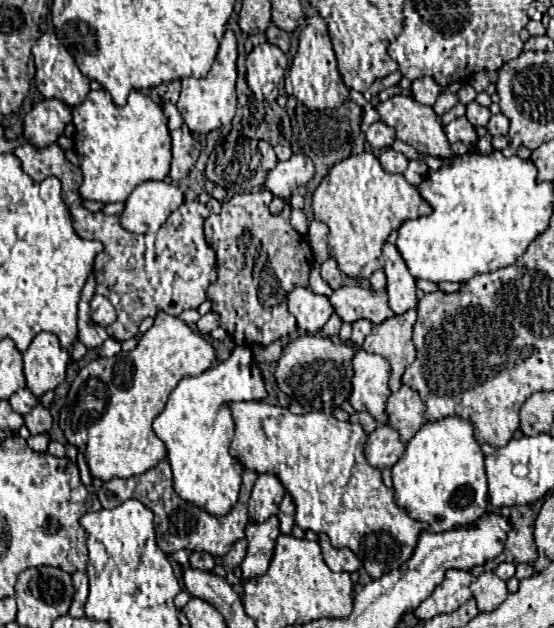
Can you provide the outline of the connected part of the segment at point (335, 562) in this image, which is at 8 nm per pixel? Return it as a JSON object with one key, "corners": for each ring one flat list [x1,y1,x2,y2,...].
{"corners":[[319,534,319,546,323,552,325,564,333,572,355,572,361,568,359,558,349,548,333,548,325,534]]}

